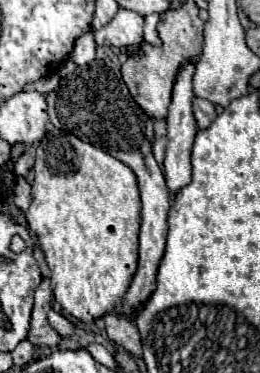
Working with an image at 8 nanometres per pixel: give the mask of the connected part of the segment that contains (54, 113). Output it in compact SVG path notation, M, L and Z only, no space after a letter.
M88 64L80 66L76 72L68 74L60 80L60 86L46 96L48 102L48 114L56 128L68 130L80 140L108 152L110 156L124 162L138 178L138 188L142 196L142 228L140 228L140 260L138 270L134 274L134 280L124 296L122 314L126 318L134 320L134 310L150 298L154 292L154 278L162 260L162 250L166 246L166 218L170 210L170 192L166 188L166 180L162 174L162 168L156 164L150 148L150 138L154 134L152 130L152 118L134 102L130 92L126 90L126 84L120 76L120 66L108 66L108 64Z

